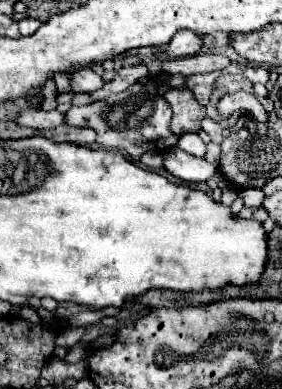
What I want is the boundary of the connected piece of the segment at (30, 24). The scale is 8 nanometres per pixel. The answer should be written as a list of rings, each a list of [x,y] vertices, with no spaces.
[[[24,16],[24,18],[18,22],[18,26],[20,26],[20,34],[22,34],[22,36],[30,36],[30,34],[34,34],[34,32],[38,30],[38,26],[42,26],[42,20],[32,18],[32,16]]]

